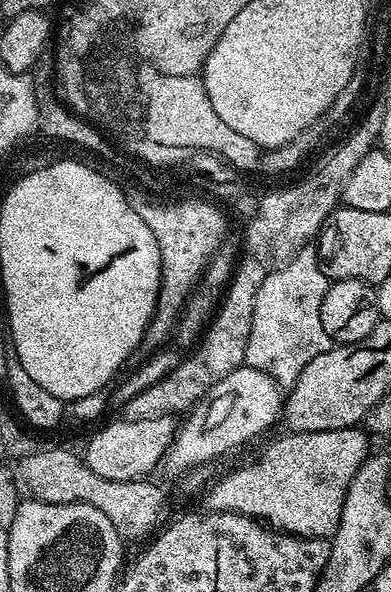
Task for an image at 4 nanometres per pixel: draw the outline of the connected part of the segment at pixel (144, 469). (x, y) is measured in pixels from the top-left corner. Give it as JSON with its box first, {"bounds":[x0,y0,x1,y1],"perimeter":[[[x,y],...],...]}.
{"bounds":[85,414,177,482],"perimeter":[[[158,414],[155,418],[129,418],[111,422],[108,426],[103,426],[87,442],[87,454],[85,460],[97,476],[105,480],[121,480],[122,482],[134,482],[142,479],[155,465],[162,463],[167,457],[167,450],[173,444],[177,433],[177,422],[170,414]]]}

